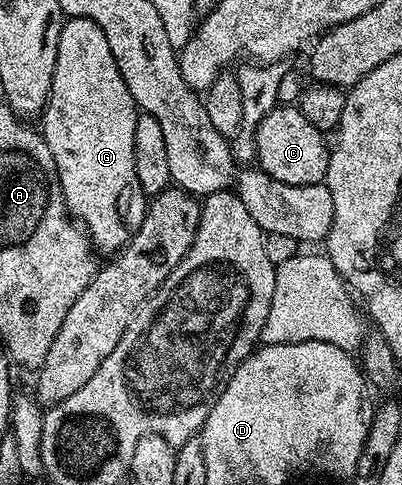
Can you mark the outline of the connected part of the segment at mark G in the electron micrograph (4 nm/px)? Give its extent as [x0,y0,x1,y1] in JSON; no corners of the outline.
[42,18,146,256]

